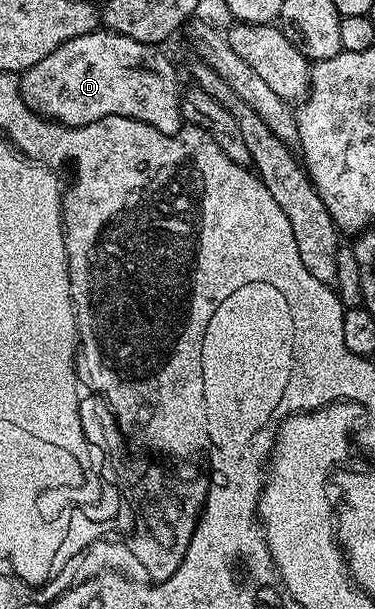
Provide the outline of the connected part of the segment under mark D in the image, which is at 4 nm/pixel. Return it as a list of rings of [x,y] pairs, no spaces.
[[[106,30],[81,34],[77,38],[69,38],[69,42],[57,46],[53,54],[45,54],[37,66],[22,73],[18,77],[19,92],[34,112],[52,122],[65,124],[68,128],[80,128],[106,116],[124,116],[174,134],[185,124],[181,88],[175,85],[175,72],[171,69],[170,62],[159,51],[158,47]]]

